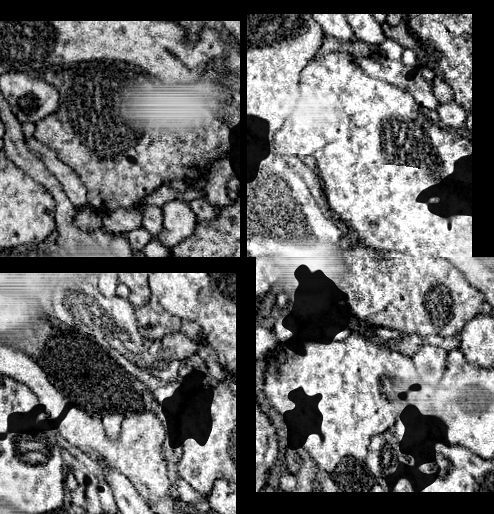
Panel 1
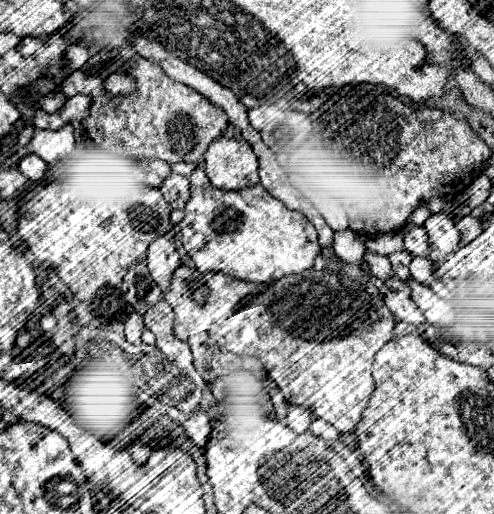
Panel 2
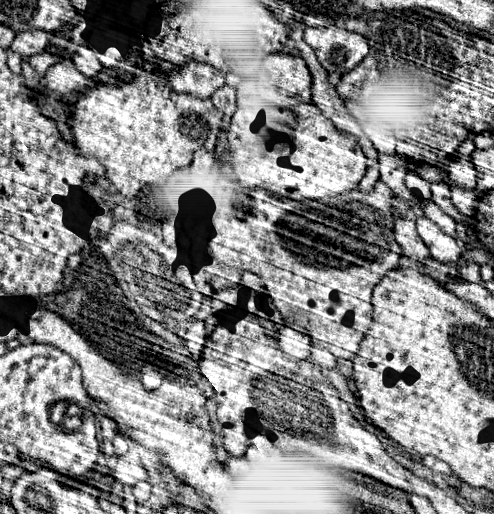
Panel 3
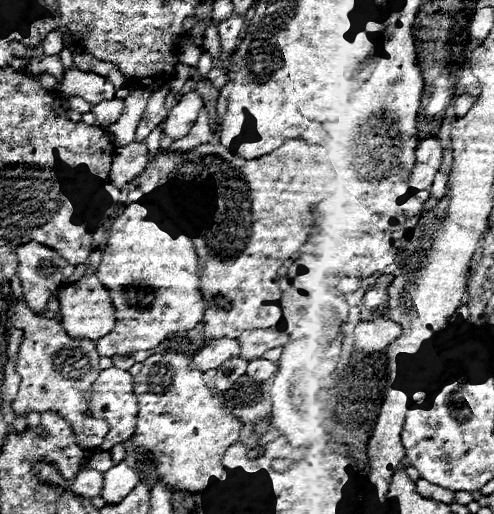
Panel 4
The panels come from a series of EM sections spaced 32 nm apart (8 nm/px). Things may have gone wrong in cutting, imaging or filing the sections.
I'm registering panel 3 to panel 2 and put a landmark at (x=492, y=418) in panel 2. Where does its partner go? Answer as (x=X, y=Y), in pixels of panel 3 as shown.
(x=487, y=358)

